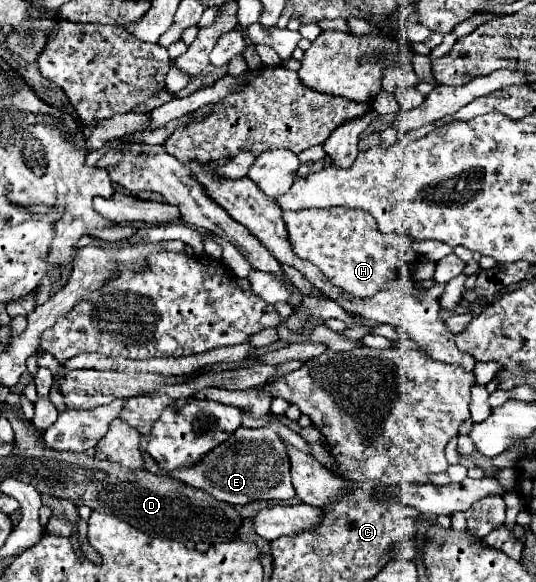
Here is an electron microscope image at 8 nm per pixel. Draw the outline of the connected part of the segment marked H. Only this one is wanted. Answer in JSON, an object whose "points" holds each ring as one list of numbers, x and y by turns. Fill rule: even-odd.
{"points":[[328,207,328,209,302,209,282,213,288,225,288,239,294,253,314,263,336,287,352,293,354,297,372,297,384,283,394,279,400,269,410,265,416,255,410,251,412,239,398,233,380,233,370,213]]}

